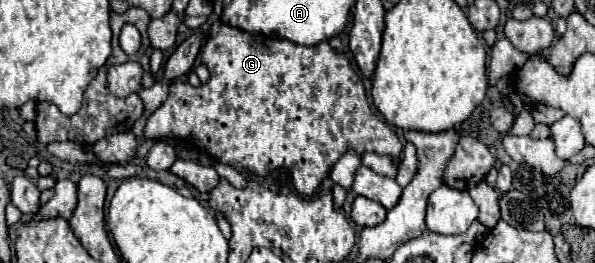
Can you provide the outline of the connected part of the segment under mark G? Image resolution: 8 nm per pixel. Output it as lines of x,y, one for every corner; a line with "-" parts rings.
217,22
213,24
211,38
205,44
205,66
211,74
207,84
199,88
193,88
185,80
175,80
169,84
169,98
149,116
145,138
157,140
175,136
191,140
217,162
229,164
239,172
253,172
249,176
263,178
271,170
281,170
303,196
311,196
319,188
331,166
349,148
357,150
359,154
379,152
399,160
403,146
397,134
373,114
361,78
351,68
345,54
335,52
329,42
301,46
289,40
243,32
241,28

